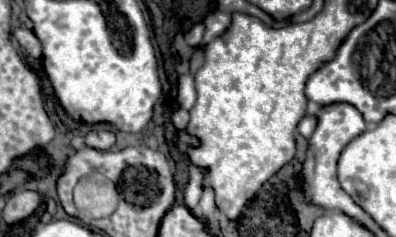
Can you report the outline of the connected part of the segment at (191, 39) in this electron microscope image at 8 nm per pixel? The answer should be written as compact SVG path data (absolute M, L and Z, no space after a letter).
M204 20L195 24L193 28L185 34L186 43L191 47L200 44L203 38L204 28Z

